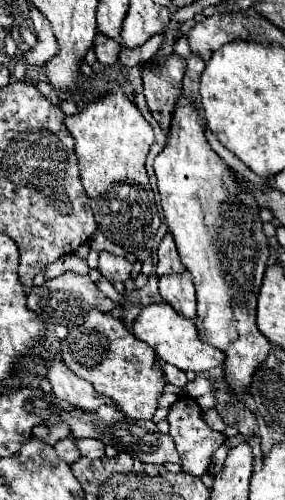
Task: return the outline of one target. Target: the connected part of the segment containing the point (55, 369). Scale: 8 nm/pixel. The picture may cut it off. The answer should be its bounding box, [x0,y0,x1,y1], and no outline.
[46,357,118,413]

